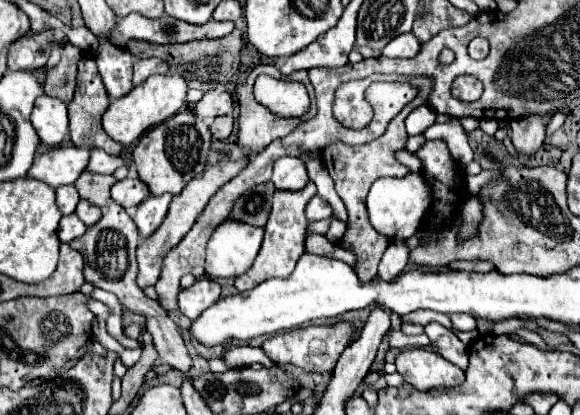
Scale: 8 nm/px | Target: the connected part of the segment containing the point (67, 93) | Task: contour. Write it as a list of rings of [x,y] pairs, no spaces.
[[[70,41],[62,43],[62,59],[58,65],[46,71],[44,77],[44,93],[48,97],[56,97],[64,103],[72,101],[76,89],[76,75],[78,75],[78,61],[86,57],[86,51],[74,47]]]

